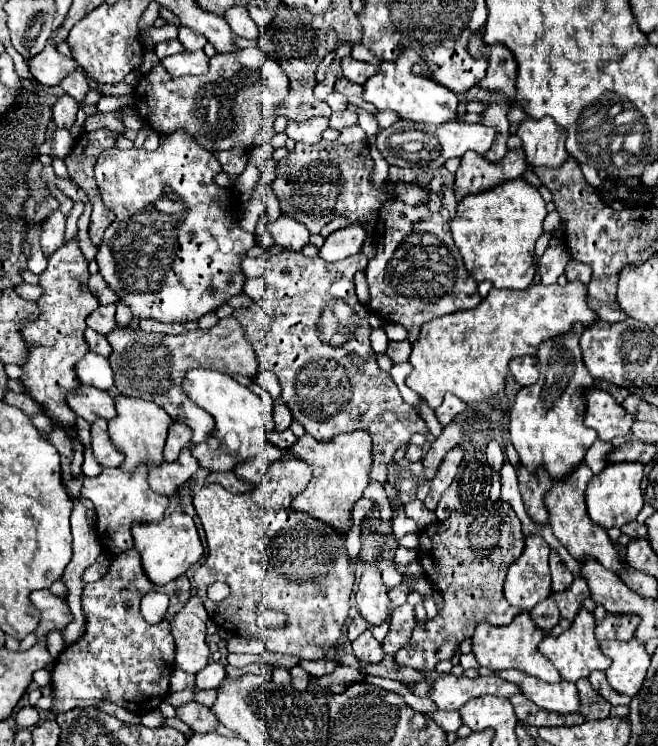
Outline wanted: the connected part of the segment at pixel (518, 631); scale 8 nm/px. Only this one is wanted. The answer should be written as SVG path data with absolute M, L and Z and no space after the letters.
M522 611L518 617L514 617L514 621L510 625L504 625L504 627L488 625L484 621L478 623L474 633L472 633L472 653L482 667L490 667L494 671L520 669L520 671L532 673L534 677L540 677L544 681L556 683L556 681L560 681L560 675L556 673L556 667L536 649L536 645L542 639L544 639L544 633L540 633L540 629L536 629L536 625L532 625L532 619L528 617L528 611Z

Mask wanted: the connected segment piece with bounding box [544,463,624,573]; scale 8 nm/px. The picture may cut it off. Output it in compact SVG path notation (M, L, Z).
M580 463L578 469L574 469L572 473L568 473L568 477L562 477L560 481L552 481L552 489L544 495L544 505L548 509L548 517L550 517L550 525L554 535L558 537L558 541L568 549L568 553L582 561L586 555L598 559L606 569L612 571L622 571L624 563L618 559L618 551L612 545L612 541L608 539L606 529L602 529L600 525L596 525L586 511L586 501L584 501L584 491L588 481L592 479L592 471L590 467L586 467L586 463Z

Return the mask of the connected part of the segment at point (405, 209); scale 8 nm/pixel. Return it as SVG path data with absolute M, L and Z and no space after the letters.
M442 177L420 183L434 193L432 203L422 205L420 209L396 201L384 205L374 229L376 255L368 261L364 271L372 297L372 313L386 323L404 325L410 343L414 343L426 321L472 309L482 299L478 295L478 283L468 277L450 233L450 221L456 217L456 197L452 189L444 189L444 183Z

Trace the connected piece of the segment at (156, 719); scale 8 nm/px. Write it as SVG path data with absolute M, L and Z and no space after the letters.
M158 710L148 711L141 715L140 722L146 727L157 728L165 725L165 718L157 712Z

